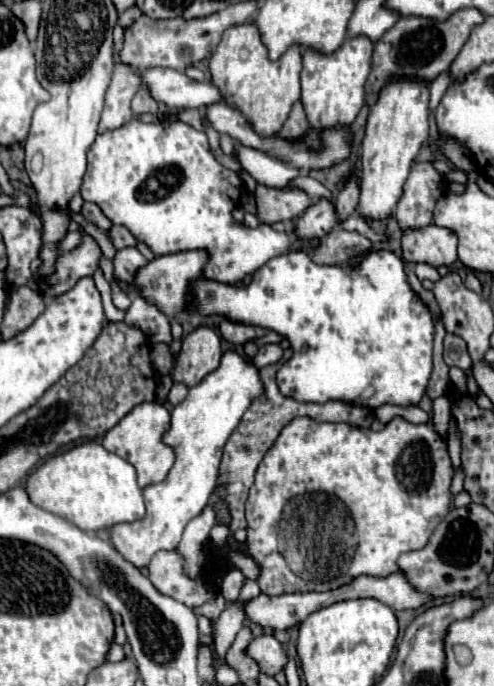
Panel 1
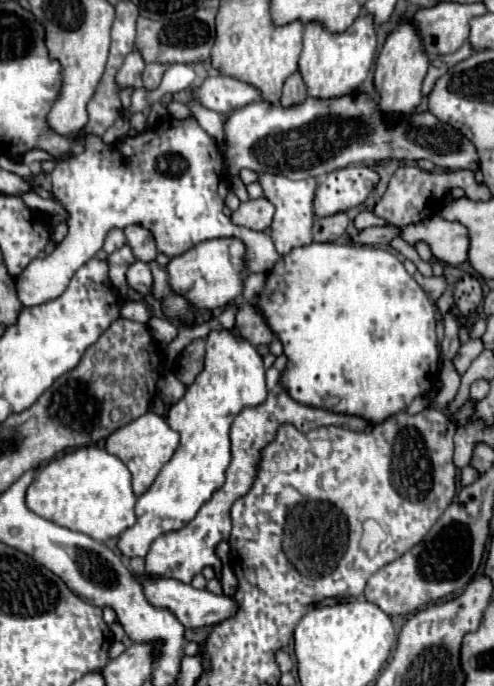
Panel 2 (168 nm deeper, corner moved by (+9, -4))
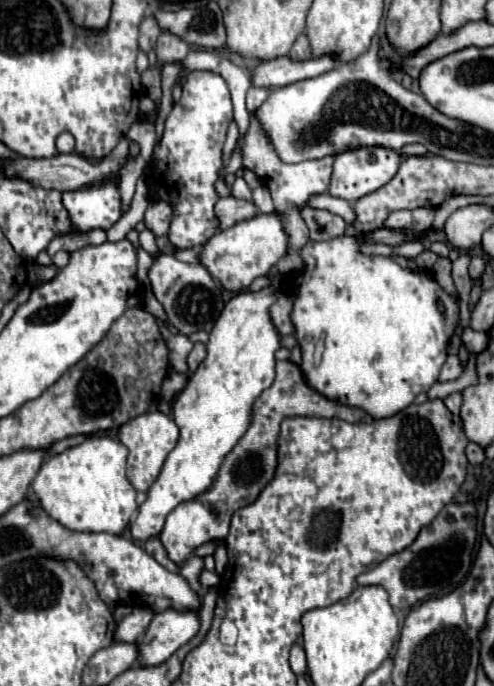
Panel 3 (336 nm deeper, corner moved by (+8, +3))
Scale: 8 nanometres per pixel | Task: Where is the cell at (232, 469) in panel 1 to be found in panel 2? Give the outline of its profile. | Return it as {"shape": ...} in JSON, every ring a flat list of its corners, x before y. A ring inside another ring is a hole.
{"shape":[[276,356,272,368,266,370,266,384,268,384,268,398,264,404,260,406,252,406,252,408,244,408,238,418,234,418,232,428,230,428,230,442,232,442,232,460,226,468,226,482,222,484,222,488,218,488,212,498,198,510,196,518,192,522,188,522,182,530,178,532,168,532,164,536,160,536,158,540,152,542,148,556,146,556,146,574,152,578,174,578,180,580,184,584,190,584,193,577,200,573,205,566,211,566,216,578,219,580,222,571,222,562,218,558,218,554,214,554,218,542,228,540,230,530,232,530,232,520,230,520,230,508,232,504,244,496,252,482,254,482,254,470,256,470,256,462,260,458,260,450,274,440,276,430,280,424,288,422,294,424,300,432,310,432,314,428,320,426,346,426,348,430,354,432,362,432,368,422,360,416,350,416,350,414,336,414,330,410,322,410,322,408,312,408,312,406,302,406,298,402,294,402,280,386,278,386,278,370,286,368,286,356]]}

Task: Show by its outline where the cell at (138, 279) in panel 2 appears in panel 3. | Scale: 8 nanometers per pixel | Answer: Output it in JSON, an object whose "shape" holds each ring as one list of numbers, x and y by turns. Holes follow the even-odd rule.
{"shape":[[161,255,149,269,149,281,155,297,165,307,169,323,183,335,195,331,211,331,223,311,223,287,211,277,201,263,183,263,173,255]]}

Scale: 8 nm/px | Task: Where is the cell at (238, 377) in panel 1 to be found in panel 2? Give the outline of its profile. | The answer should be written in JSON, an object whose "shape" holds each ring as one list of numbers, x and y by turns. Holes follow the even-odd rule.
{"shape":[[210,332,206,338,206,364,204,370,198,374,198,378,194,380,194,384,186,390,184,398,180,402,176,402,168,414,166,414,166,422,168,426,178,432,180,436,180,446,174,452,174,456,170,458,170,462,160,470,160,474,156,476,154,484,136,500,136,524,130,526,128,530,124,530,118,538,118,550,122,552,122,556,126,558,144,558,150,544,168,532,180,530,182,526,186,526,196,512,200,510,200,506,210,500,212,492,218,490,224,484,224,470,230,462,230,424,232,420,238,416,238,412,246,406,258,406,266,400,266,382,264,382,264,366,262,366,262,356,256,352,256,348,252,344,248,344,248,340,240,338,240,336,232,336,232,332]]}

